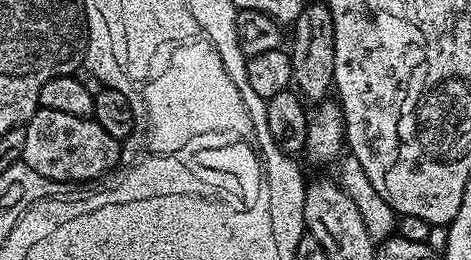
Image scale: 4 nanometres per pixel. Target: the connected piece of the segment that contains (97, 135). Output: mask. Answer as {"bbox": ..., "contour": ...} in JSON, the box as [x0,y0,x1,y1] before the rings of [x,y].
{"bbox":[22,108,121,184],"contour":[[[38,108],[31,120],[24,126],[24,130],[26,144],[23,145],[22,151],[23,165],[34,168],[38,176],[46,176],[49,182],[92,184],[95,183],[92,182],[95,178],[102,177],[107,170],[112,170],[115,166],[117,169],[121,165],[121,143],[114,136],[110,136],[110,132],[106,132],[106,128],[102,128],[102,124],[98,124],[91,116],[83,118],[82,116],[70,116],[70,112],[54,112]]]}

